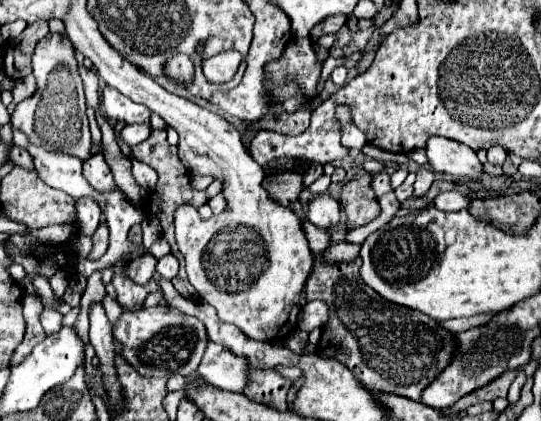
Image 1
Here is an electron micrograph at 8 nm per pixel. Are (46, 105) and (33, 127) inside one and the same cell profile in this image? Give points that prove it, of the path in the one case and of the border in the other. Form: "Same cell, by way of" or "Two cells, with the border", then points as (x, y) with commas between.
Same cell, by way of (37, 118)

